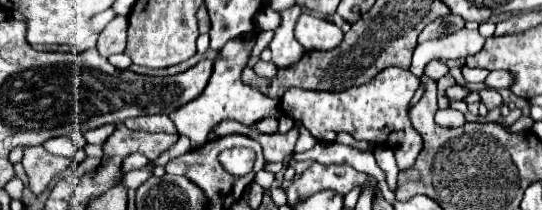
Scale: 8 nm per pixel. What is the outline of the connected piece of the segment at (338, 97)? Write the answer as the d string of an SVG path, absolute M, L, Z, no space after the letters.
M385 68L370 82L353 86L344 92L318 92L290 88L282 96L282 110L300 120L310 134L320 142L334 142L338 132L348 132L354 140L370 140L376 144L386 144L394 150L398 168L404 170L412 166L418 152L422 150L422 138L412 128L408 118L408 106L418 88L418 78L404 68Z

